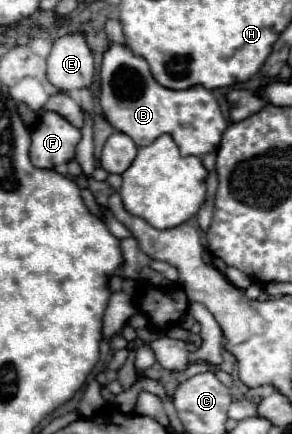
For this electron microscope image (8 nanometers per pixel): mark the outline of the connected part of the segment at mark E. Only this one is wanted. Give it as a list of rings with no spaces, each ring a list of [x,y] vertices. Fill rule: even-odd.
[[[68,34],[52,44],[48,56],[48,80],[62,92],[90,88],[94,80],[94,60],[80,34]]]

